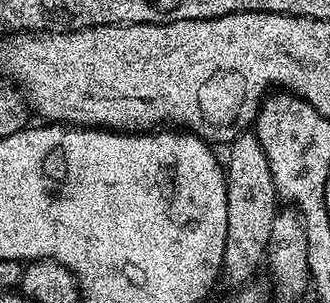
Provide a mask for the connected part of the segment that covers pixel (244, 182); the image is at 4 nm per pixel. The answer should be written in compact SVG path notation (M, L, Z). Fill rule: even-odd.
M256 134L236 135L228 144L229 156L224 156L223 170L227 189L227 241L223 249L223 275L233 285L245 285L254 278L257 266L262 266L265 249L271 237L271 221L279 210L277 190L271 177L271 165L267 165L267 153L259 145Z

